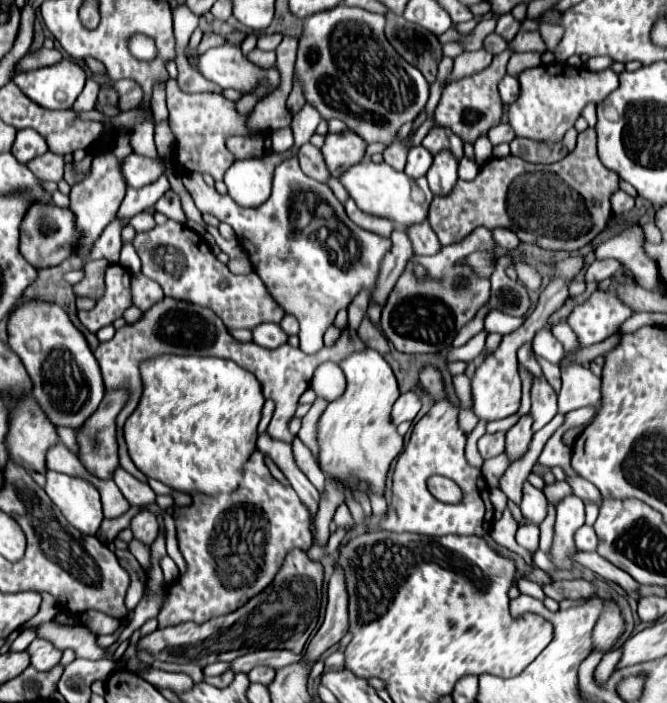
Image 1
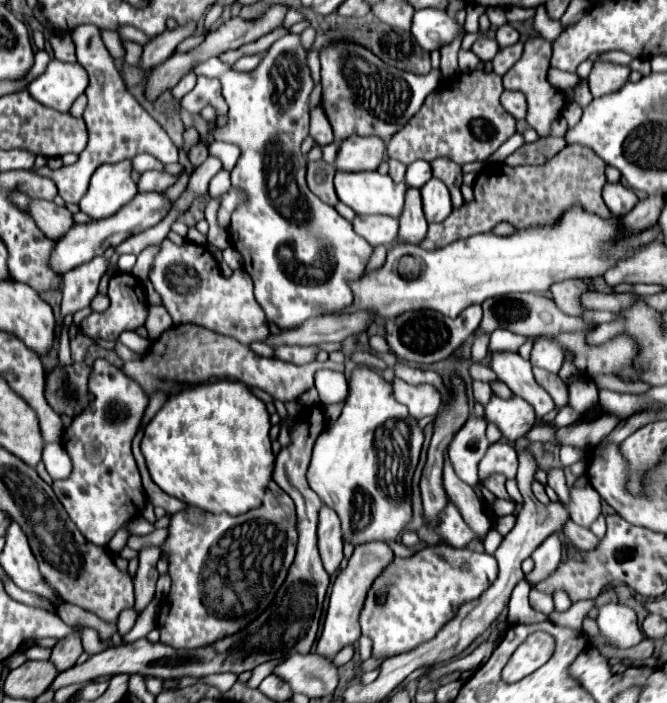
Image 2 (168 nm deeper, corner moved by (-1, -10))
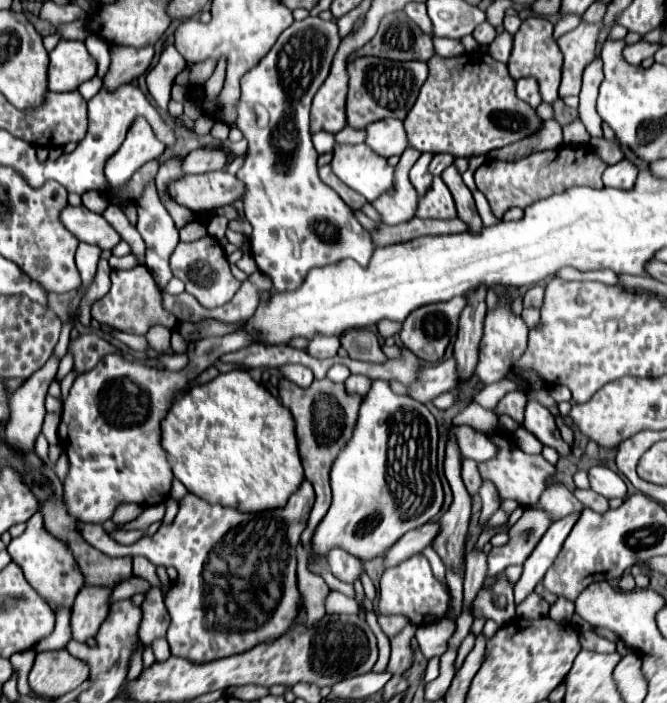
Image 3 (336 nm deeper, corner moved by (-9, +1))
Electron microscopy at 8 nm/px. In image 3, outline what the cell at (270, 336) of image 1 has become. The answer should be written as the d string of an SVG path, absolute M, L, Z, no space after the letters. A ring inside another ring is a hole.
M314 335L310 341L308 341L308 347L306 351L312 355L312 357L318 357L318 359L324 359L324 357L334 357L336 351L340 347L340 339L336 335Z

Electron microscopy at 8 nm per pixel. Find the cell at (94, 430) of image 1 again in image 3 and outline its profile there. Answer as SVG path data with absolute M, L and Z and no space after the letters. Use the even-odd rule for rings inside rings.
M240 327L222 337L206 337L190 343L190 365L178 373L128 361L120 353L108 353L94 369L76 377L64 401L58 429L60 443L70 459L70 469L64 479L68 513L82 523L102 525L112 519L120 505L136 503L150 507L164 503L170 495L172 471L160 445L160 421L168 413L170 399L190 379L214 365L220 355L254 343L260 343L260 335Z

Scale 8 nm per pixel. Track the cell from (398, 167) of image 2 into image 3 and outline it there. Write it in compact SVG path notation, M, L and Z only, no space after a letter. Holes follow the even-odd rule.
M407 147L396 165L394 191L382 197L384 203L372 203L374 209L380 213L380 221L384 225L398 225L398 223L410 221L416 215L418 197L416 197L416 191L412 189L412 183L408 181L408 171L412 169L418 157L420 153L416 153L416 149Z

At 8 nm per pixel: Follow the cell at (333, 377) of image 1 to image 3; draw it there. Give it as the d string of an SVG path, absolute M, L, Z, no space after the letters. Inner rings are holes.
M342 363L332 365L330 371L328 371L328 379L334 381L334 383L344 383L348 377L350 377L350 369L346 365L342 365Z

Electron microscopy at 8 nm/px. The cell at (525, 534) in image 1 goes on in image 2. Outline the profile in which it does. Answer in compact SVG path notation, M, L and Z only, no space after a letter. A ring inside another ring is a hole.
M554 532L552 536L548 536L548 540L544 540L536 548L536 552L532 552L534 570L524 576L528 580L528 584L538 584L538 582L546 580L550 574L554 574L560 564L562 550L564 550L564 544L560 544L560 534Z

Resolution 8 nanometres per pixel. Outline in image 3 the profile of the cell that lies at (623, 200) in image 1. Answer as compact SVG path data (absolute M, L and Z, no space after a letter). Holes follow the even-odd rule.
M622 159L616 165L610 165L604 171L604 185L616 187L616 189L632 189L638 177L638 167L626 159Z

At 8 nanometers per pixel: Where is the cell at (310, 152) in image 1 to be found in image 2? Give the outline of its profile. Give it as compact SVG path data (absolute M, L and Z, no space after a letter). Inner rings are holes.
M324 160L320 162L308 162L308 188L326 204L336 206L338 196L334 192L334 172L336 168L332 164L326 164Z

